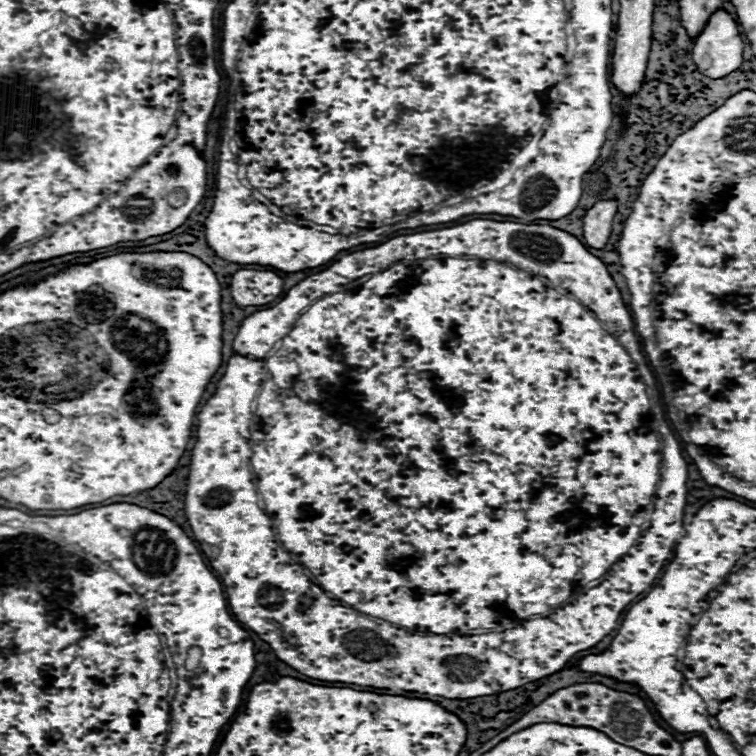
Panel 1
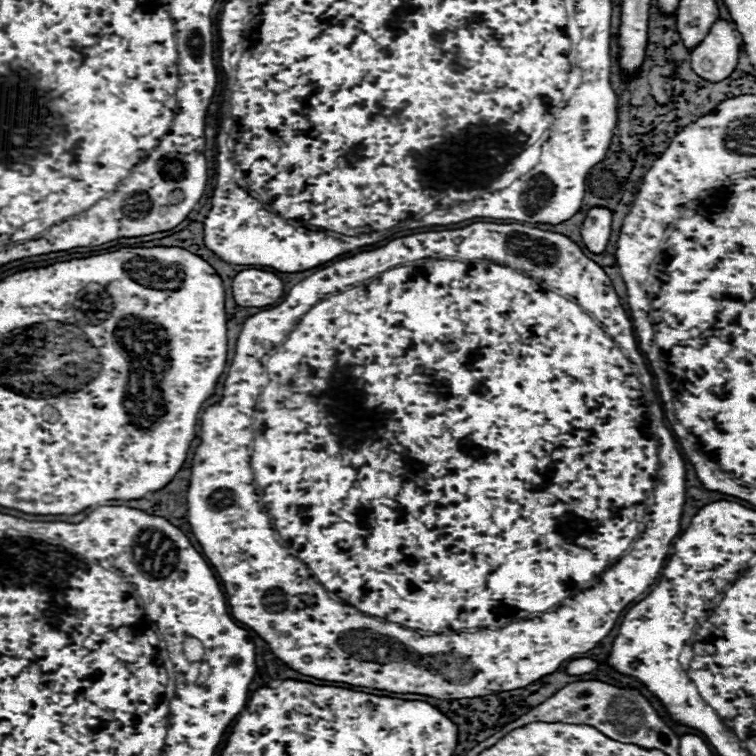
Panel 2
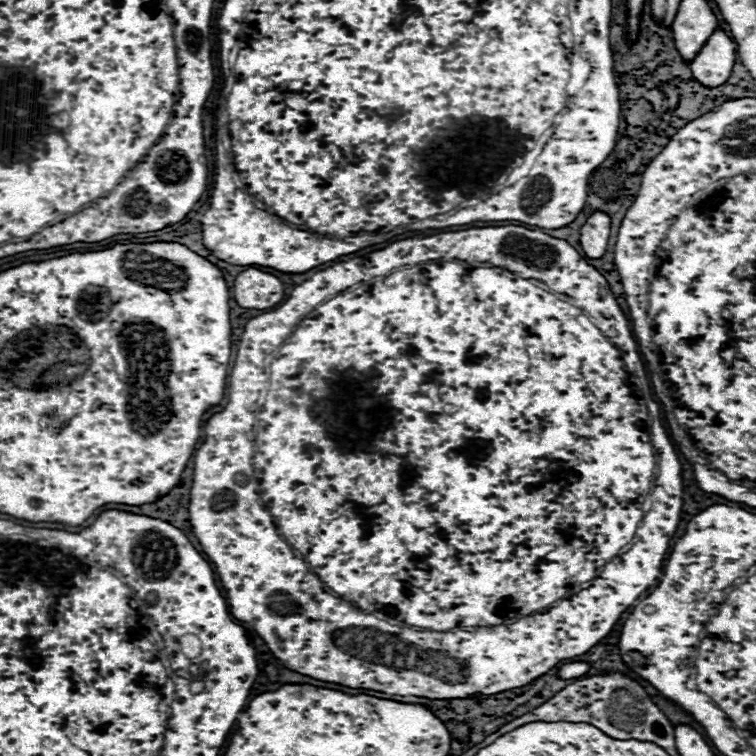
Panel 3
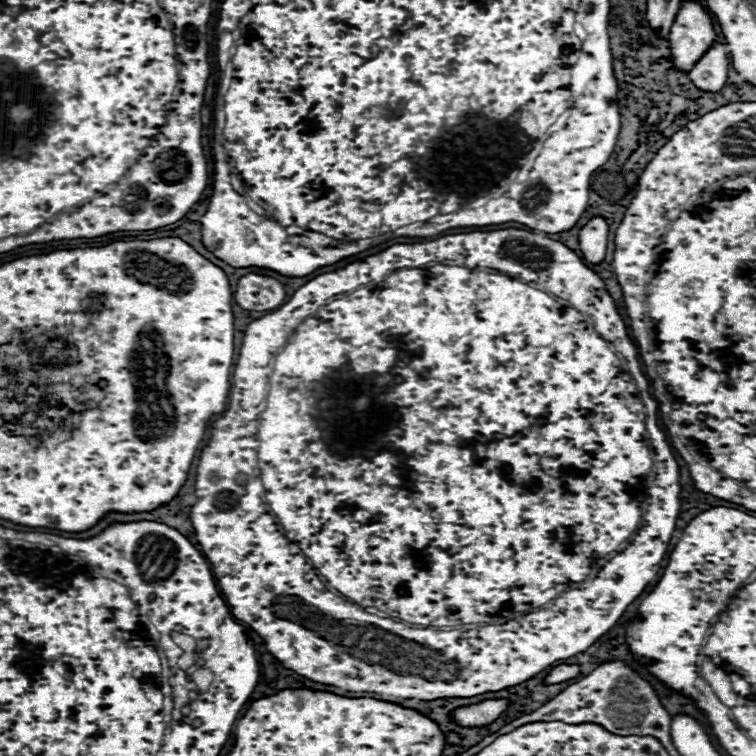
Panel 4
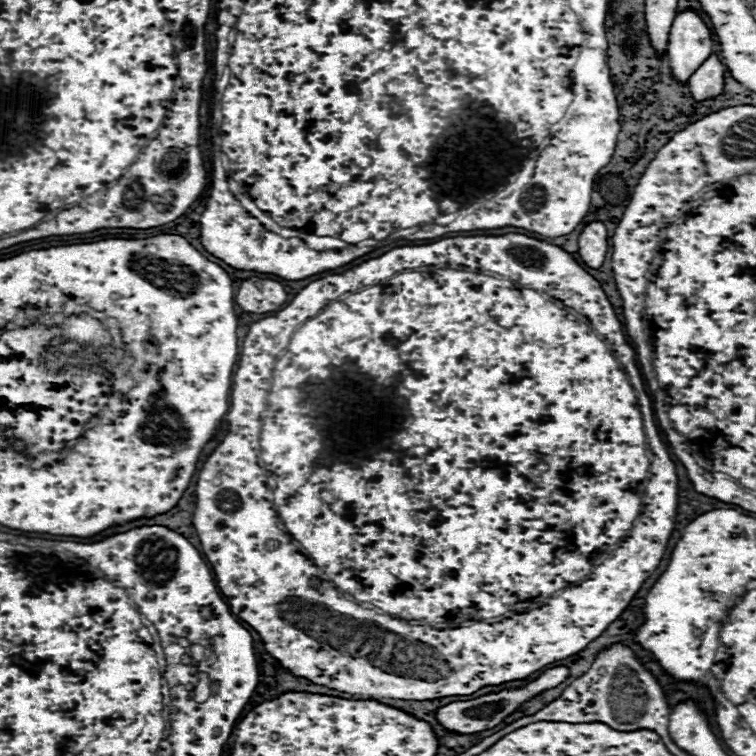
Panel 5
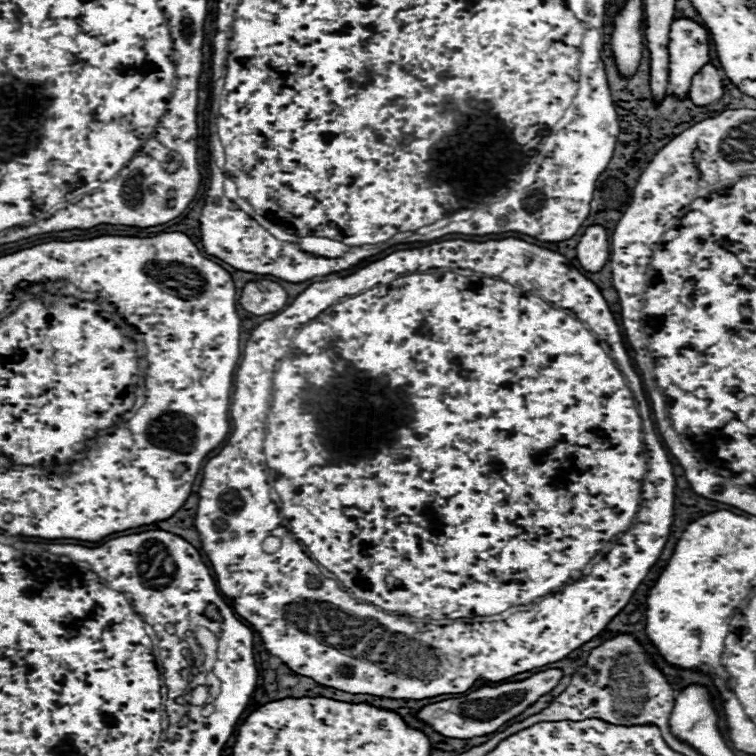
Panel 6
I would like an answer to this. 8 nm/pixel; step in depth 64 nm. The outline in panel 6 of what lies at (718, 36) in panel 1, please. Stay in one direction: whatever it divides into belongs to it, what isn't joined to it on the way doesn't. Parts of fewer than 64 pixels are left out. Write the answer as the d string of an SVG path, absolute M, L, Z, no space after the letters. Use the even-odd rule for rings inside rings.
M708 62L694 78L692 78L692 88L690 88L690 100L696 106L708 106L716 100L722 98L722 78L720 70Z

